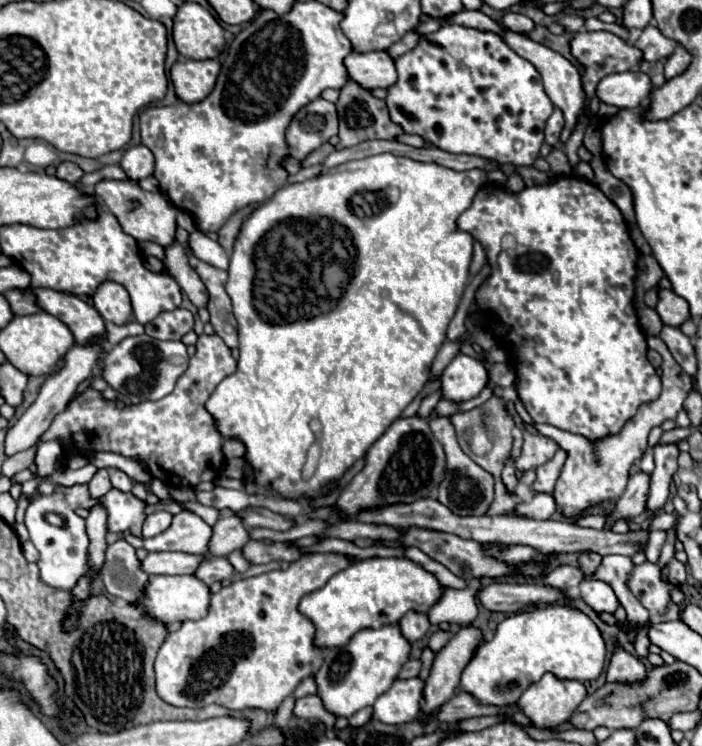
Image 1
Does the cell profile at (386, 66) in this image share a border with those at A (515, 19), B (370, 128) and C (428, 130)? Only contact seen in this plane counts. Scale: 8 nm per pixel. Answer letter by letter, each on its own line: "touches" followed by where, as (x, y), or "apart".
A: apart
B: touches (361, 84)
C: touches (397, 75)

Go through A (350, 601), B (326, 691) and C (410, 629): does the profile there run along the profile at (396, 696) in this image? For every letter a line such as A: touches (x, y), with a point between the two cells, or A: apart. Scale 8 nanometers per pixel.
A: apart
B: touches (384, 692)
C: apart

